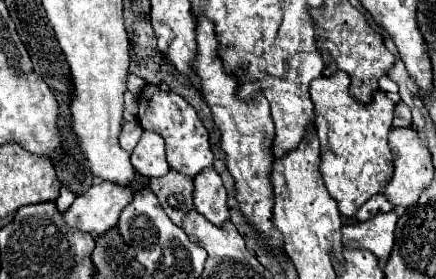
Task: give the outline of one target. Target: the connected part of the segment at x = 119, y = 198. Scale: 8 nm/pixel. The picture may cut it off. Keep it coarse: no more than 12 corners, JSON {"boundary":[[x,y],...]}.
{"boundary":[[104,181],[76,197],[62,217],[102,235],[118,223],[132,189]]}

